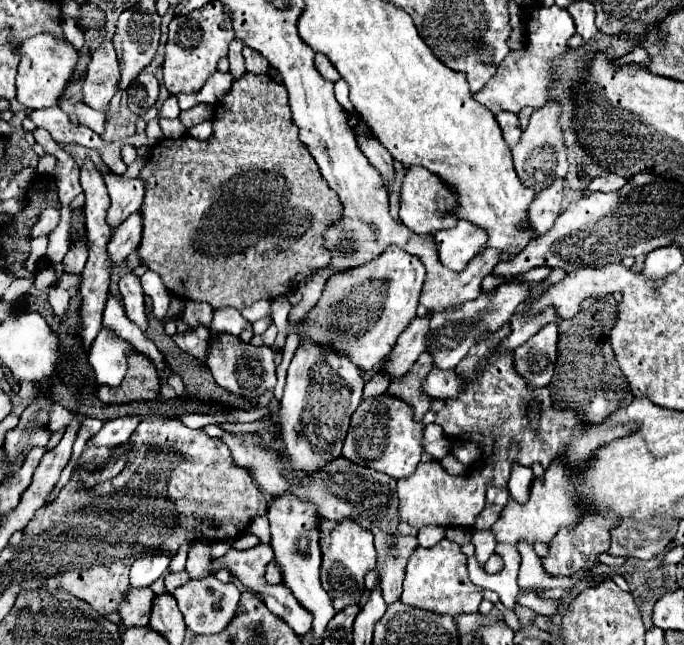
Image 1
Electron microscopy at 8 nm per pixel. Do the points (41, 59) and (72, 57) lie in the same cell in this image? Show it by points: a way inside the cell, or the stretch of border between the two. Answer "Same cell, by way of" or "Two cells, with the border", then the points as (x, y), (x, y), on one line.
Same cell, by way of (55, 61)

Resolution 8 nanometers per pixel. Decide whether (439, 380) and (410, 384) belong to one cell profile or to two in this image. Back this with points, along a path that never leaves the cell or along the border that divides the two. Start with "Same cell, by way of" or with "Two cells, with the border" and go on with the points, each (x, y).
Two cells, with the border (432, 400), (422, 392), (421, 385), (433, 367)

